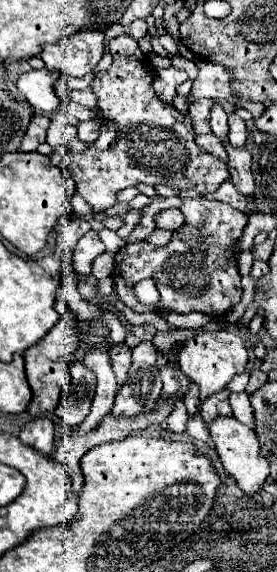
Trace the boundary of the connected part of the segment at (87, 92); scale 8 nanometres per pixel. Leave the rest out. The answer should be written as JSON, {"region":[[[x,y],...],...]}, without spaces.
{"region":[[[84,88],[84,90],[80,90],[80,92],[72,92],[70,98],[72,98],[74,102],[78,102],[78,104],[88,106],[88,108],[94,108],[94,106],[96,106],[96,98],[94,98],[94,94],[92,94],[90,88]]]}

